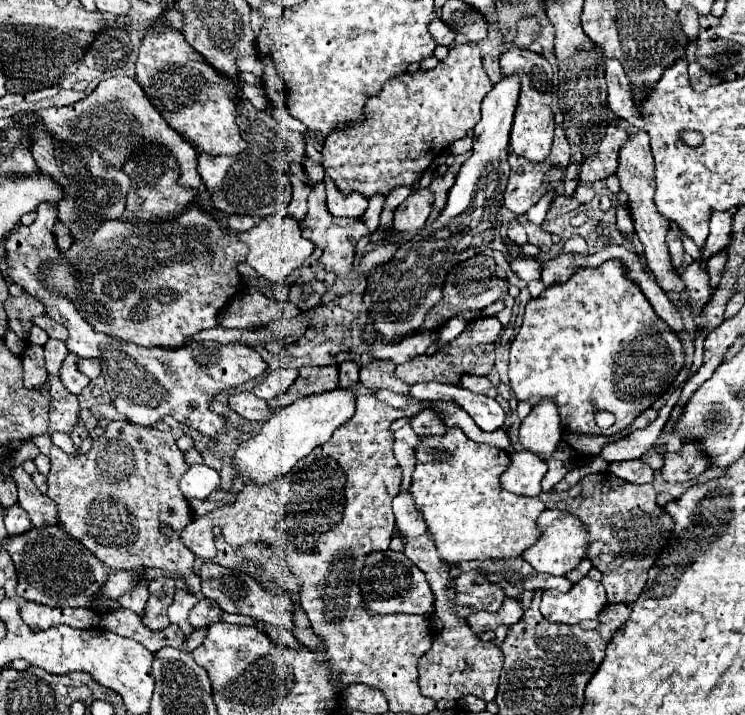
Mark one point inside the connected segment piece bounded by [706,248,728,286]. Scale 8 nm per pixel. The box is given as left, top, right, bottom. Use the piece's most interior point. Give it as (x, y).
(715, 265)

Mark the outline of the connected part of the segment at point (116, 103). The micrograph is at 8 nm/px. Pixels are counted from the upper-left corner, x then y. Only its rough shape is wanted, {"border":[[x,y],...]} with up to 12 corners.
{"border":[[128,76],[32,114],[60,140],[96,144],[114,168],[150,142],[178,160],[180,184],[212,206],[194,148]]}

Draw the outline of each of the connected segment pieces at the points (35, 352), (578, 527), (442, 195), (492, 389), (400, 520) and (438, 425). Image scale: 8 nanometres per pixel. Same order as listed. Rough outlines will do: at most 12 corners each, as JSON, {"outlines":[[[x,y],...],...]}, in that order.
{"outlines":[[[29,346],[23,359],[24,386],[47,382],[43,347]],[[542,512],[542,536],[522,554],[538,572],[566,576],[586,556],[586,526]],[[456,174],[436,176],[434,216],[444,208]],[[464,376],[462,388],[476,394],[498,396],[498,388],[480,376]],[[410,490],[392,500],[396,530],[404,540],[426,532],[426,522]],[[432,410],[412,416],[414,432],[424,436],[442,436],[444,422]]]}

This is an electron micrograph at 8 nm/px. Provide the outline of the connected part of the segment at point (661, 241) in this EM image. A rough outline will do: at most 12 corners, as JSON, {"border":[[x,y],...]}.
{"border":[[644,130],[620,150],[628,194],[648,268],[678,308],[688,292],[666,246],[670,220],[654,206],[654,158]]}

